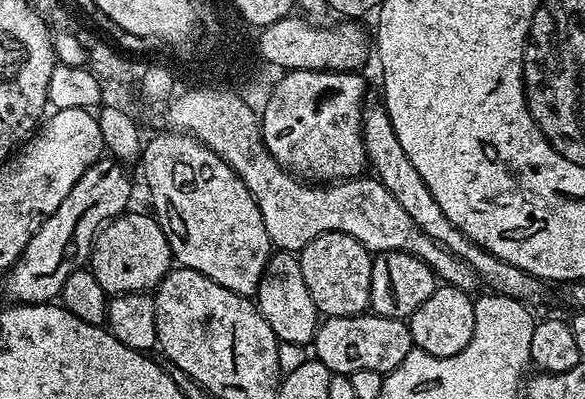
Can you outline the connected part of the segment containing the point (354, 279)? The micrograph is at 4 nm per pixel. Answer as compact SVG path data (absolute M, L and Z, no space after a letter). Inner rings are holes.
M321 231L298 252L301 277L316 308L326 316L362 315L369 307L371 260L366 247L340 231Z

